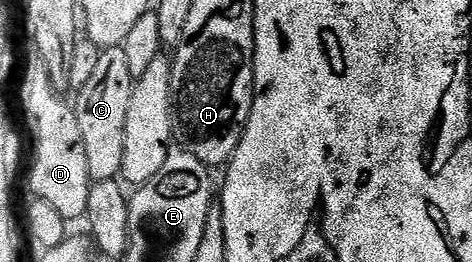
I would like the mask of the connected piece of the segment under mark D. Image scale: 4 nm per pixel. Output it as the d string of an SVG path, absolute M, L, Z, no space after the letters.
M33 58L33 61L25 68L25 77L21 80L21 108L25 111L25 120L29 123L29 132L33 135L33 169L29 172L29 188L34 193L32 194L36 199L48 202L55 210L59 210L59 214L63 214L66 222L73 222L73 220L81 220L87 210L87 194L91 194L91 181L89 178L89 171L87 170L87 154L83 150L83 134L79 134L79 122L77 121L76 111L64 100L62 93L54 88L51 78L47 74L47 66L42 64L40 59Z

